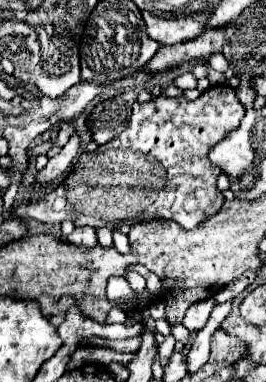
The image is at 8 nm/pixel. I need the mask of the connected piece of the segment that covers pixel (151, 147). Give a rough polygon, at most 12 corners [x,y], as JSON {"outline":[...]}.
{"outline":[[226,83],[132,105],[130,123],[16,215],[192,229],[220,211],[208,149]]}

